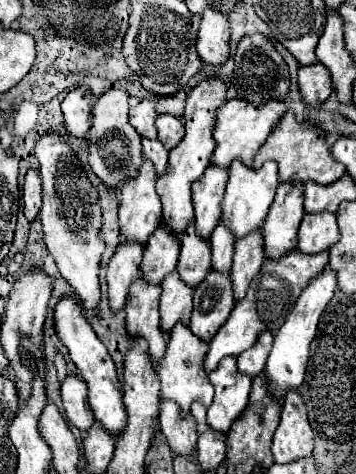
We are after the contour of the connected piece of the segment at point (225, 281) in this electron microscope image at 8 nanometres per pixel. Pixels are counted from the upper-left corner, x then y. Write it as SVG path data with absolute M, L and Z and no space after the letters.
M211 271L203 283L195 289L193 311L189 329L205 343L213 339L219 327L227 321L229 311L233 309L233 287L229 275L215 275Z

